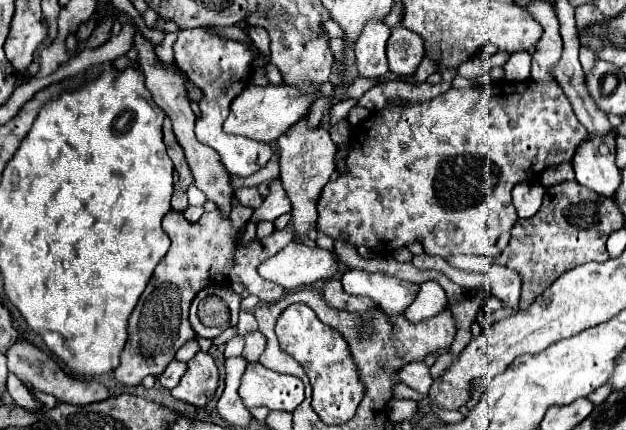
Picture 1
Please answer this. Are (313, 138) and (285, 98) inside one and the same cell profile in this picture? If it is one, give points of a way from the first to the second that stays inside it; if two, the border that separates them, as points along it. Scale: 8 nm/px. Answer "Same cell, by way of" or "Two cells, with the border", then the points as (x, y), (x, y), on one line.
Two cells, with the border (277, 141), (293, 124), (296, 124), (302, 117), (308, 114)

